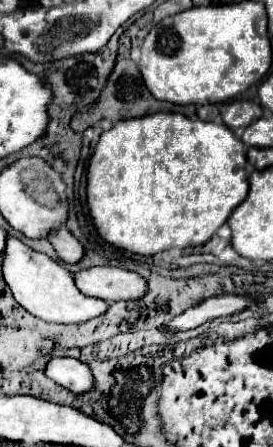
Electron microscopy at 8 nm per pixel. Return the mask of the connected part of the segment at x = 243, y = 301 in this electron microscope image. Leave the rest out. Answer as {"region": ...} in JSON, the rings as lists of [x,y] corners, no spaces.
{"region":[[[221,295],[211,297],[203,301],[201,305],[187,309],[185,313],[177,315],[171,323],[167,323],[169,331],[183,331],[183,329],[195,329],[215,317],[227,317],[243,313],[247,307],[251,307],[251,297],[235,297],[235,295]]]}

